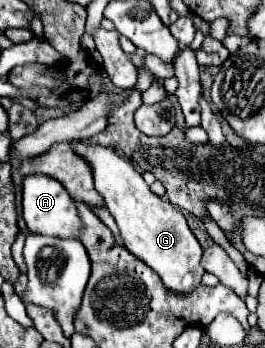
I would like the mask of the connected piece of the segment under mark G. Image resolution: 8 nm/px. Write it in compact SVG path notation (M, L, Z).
M71 141L71 145L91 165L95 189L101 193L105 207L115 217L125 247L135 257L145 261L163 279L167 289L183 295L195 291L201 285L201 277L205 275L205 269L199 263L203 249L191 233L181 209L173 207L167 199L153 195L133 163L119 157L113 149L93 147L81 141Z

